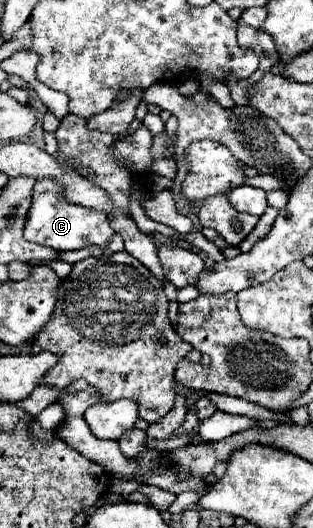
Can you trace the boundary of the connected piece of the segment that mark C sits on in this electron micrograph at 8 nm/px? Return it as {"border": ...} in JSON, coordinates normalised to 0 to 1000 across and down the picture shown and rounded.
{"border":[[[115,343],[109,369],[102,369],[102,392],[83,411],[77,449],[102,460],[166,468],[179,475],[236,475],[262,468],[339,468],[371,438],[351,426],[358,411],[339,403],[307,403],[300,396],[268,396],[262,388],[217,388],[204,373],[192,373],[192,358],[166,350],[166,343]]]}

